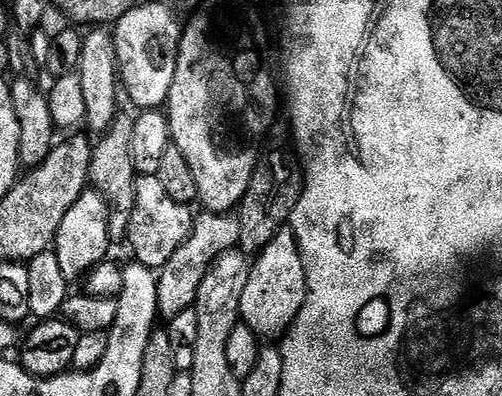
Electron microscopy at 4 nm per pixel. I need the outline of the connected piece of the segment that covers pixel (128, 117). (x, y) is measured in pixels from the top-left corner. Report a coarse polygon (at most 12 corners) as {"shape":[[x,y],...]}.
{"shape":[[142,110],[112,116],[92,150],[89,181],[109,207],[109,235],[126,242],[136,205],[132,139]]}

